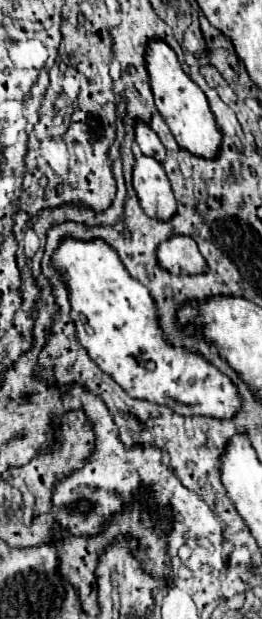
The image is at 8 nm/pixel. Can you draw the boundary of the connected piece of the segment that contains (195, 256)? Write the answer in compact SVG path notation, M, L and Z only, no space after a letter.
M173 235L157 247L157 263L171 275L199 275L207 271L197 243L187 235Z

